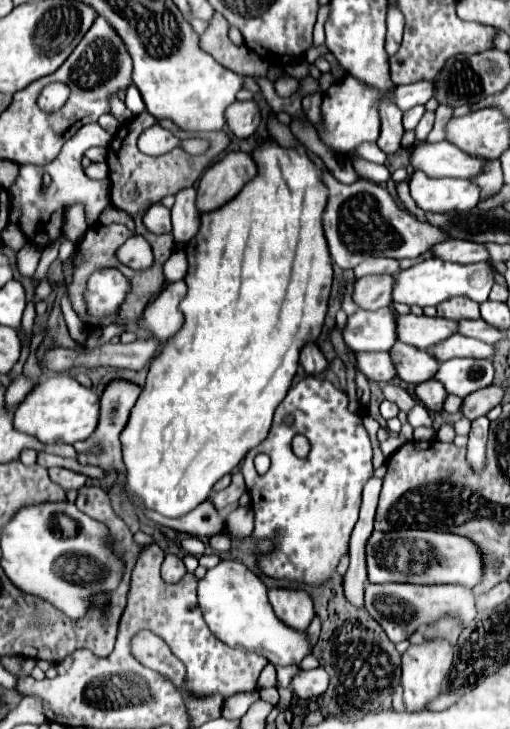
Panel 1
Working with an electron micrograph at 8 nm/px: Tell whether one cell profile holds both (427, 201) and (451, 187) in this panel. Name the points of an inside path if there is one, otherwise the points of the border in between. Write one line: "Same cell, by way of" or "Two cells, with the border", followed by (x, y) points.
Same cell, by way of (453, 201)

